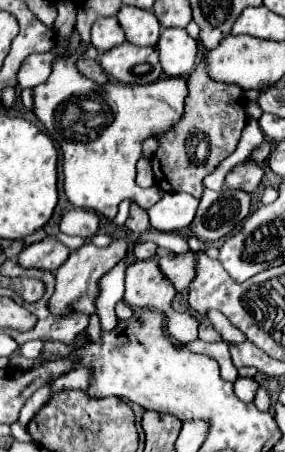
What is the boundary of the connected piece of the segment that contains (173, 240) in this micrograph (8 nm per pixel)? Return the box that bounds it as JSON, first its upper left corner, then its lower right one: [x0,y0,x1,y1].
[137,230,190,254]

